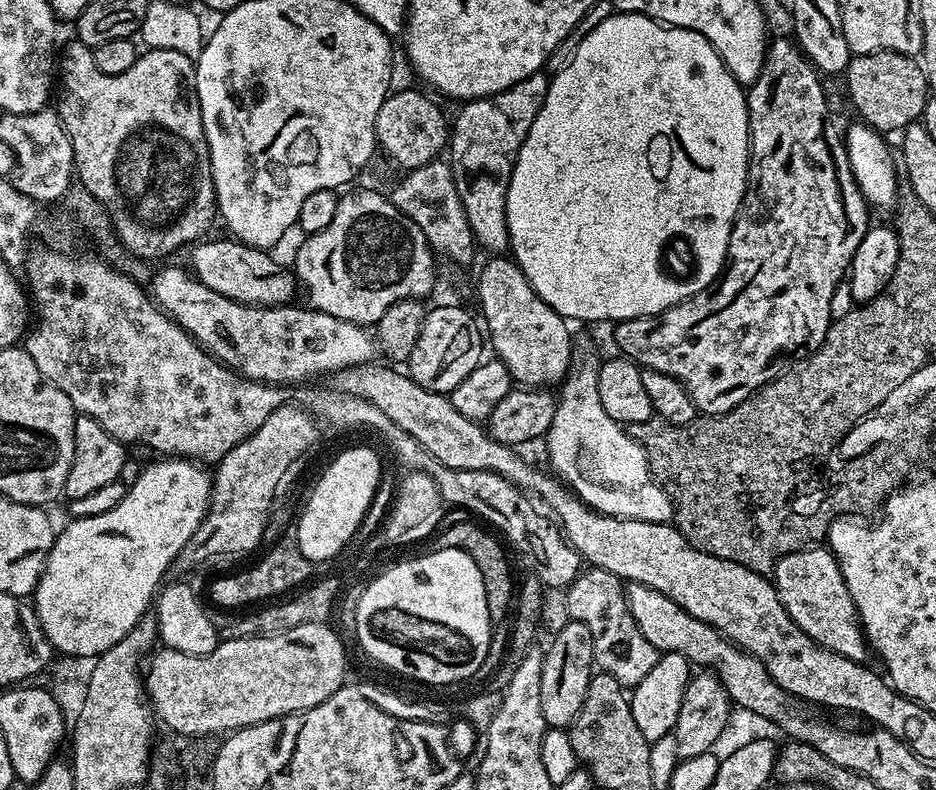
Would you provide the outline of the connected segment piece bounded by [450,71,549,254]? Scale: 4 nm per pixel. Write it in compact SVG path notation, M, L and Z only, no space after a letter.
M543 71L530 74L530 78L522 78L514 86L502 90L493 96L469 100L459 105L460 113L450 124L450 163L454 174L454 186L458 186L458 198L462 198L462 206L466 218L470 222L470 230L474 234L477 245L488 254L504 254L509 251L508 227L506 226L506 190L510 186L510 174L518 167L518 150L528 144L530 126L536 124L538 110L546 102L549 77Z

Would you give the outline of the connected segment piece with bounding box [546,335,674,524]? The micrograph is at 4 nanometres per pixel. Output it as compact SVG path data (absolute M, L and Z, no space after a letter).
M577 335L572 341L572 364L559 387L554 422L546 437L551 471L589 508L604 516L667 524L674 516L672 500L648 471L644 447L635 435L627 436L625 425L610 418L602 407L598 395L601 363L591 338Z

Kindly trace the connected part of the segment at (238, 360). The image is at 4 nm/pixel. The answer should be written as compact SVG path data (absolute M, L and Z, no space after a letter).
M164 268L153 278L150 295L155 300L156 307L178 326L182 326L182 330L189 332L204 351L239 376L258 380L261 384L285 386L284 384L300 384L304 379L312 380L315 376L331 377L344 368L367 364L373 359L374 336L367 327L339 320L325 312L318 312L311 306L261 308L258 304L239 304L226 298L226 294L218 294L218 290L210 290L210 286L197 280L195 275L185 272L180 268Z

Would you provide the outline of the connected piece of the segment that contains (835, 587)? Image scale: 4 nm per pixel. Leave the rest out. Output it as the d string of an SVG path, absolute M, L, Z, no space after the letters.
M804 546L799 552L791 552L776 561L774 569L774 583L776 593L792 621L814 642L821 644L826 650L834 654L842 654L842 658L867 661L870 656L870 645L865 637L860 616L854 606L854 598L850 598L850 590L846 590L846 582L842 578L840 561L827 547Z

